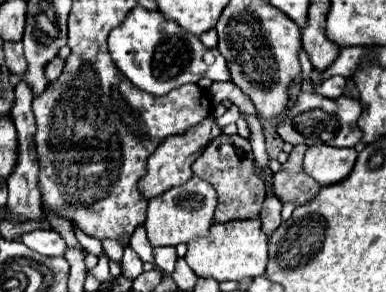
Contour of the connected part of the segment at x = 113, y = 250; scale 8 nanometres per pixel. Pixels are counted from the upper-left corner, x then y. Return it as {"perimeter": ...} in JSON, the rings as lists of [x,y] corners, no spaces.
{"perimeter":[[[104,239],[104,241],[102,241],[102,245],[104,245],[104,251],[106,251],[108,259],[112,259],[112,261],[116,261],[116,263],[120,265],[124,249],[118,245],[118,241],[110,241],[110,239]]]}

